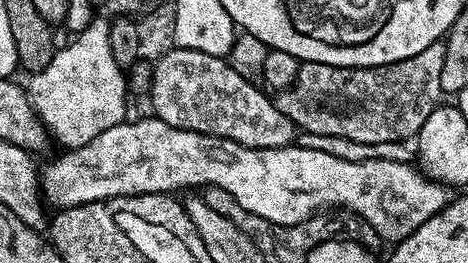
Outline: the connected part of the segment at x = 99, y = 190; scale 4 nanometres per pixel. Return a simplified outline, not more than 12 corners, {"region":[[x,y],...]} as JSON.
{"region":[[127,119],[39,176],[58,211],[214,185],[299,225],[345,207],[383,242],[452,200],[410,163],[248,148]]}

